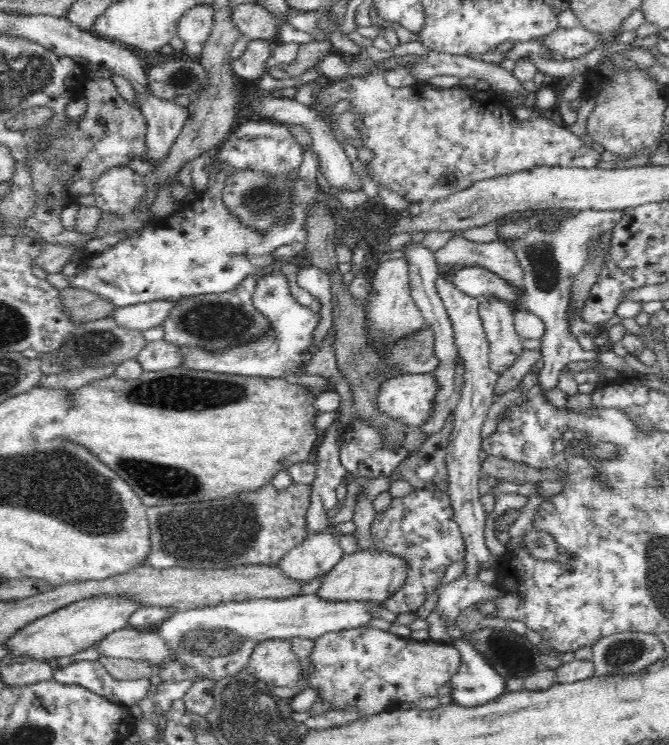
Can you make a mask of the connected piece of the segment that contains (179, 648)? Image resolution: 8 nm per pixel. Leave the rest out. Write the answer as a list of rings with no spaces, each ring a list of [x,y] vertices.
[[[317,593],[309,595],[294,595],[286,599],[254,599],[242,602],[225,602],[214,606],[204,608],[193,608],[175,612],[172,616],[162,621],[159,630],[156,632],[162,639],[166,640],[168,647],[172,649],[172,660],[162,664],[158,670],[158,676],[168,682],[178,682],[181,670],[192,668],[197,676],[208,679],[222,679],[228,676],[236,676],[238,672],[248,669],[251,654],[256,648],[256,644],[264,640],[272,639],[290,639],[294,636],[302,638],[311,638],[315,640],[322,634],[336,632],[341,629],[364,627],[370,624],[373,618],[369,611],[376,605],[381,606],[378,602],[363,602],[358,600],[346,600],[346,602],[330,602],[324,600]]]

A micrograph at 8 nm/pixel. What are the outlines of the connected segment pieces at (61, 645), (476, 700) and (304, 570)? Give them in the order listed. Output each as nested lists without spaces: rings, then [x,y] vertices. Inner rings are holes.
[[[107,594],[66,604],[64,608],[58,608],[56,612],[30,622],[11,636],[5,642],[5,647],[9,650],[6,660],[11,658],[33,658],[34,661],[54,660],[54,658],[74,656],[86,648],[92,648],[110,632],[126,628],[130,615],[138,607],[139,604],[129,596],[107,596]]]
[[[466,635],[456,640],[451,639],[449,643],[460,651],[461,656],[458,672],[450,679],[452,703],[474,707],[496,700],[507,691],[505,679],[470,644]]]
[[[330,523],[326,532],[310,534],[305,542],[288,551],[279,562],[286,576],[300,582],[312,582],[318,576],[325,576],[344,556],[339,545],[340,534],[332,532]]]

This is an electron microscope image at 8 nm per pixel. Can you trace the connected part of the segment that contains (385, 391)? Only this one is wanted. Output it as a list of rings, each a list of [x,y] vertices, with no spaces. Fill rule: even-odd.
[[[434,373],[395,376],[378,389],[380,410],[412,428],[419,428],[430,418],[439,390]]]

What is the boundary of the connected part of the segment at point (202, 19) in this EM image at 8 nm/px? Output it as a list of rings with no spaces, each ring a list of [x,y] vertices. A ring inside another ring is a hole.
[[[204,3],[191,8],[182,16],[176,34],[185,44],[184,53],[201,54],[204,42],[214,26],[216,11],[214,5]]]

